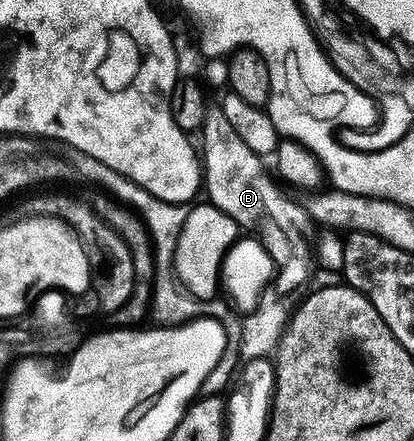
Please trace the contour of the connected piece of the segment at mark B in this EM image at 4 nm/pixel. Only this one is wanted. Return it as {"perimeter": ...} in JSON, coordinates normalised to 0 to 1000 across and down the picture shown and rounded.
{"perimeter":[[[502,234],[483,306],[493,331],[483,356],[500,451],[565,497],[577,519],[630,546],[667,605],[659,658],[664,653],[676,667],[696,667],[720,655],[737,639],[754,596],[749,553],[734,535],[744,497],[732,465],[698,454],[647,404],[633,385],[630,356],[614,349],[568,302],[529,234]]]}

